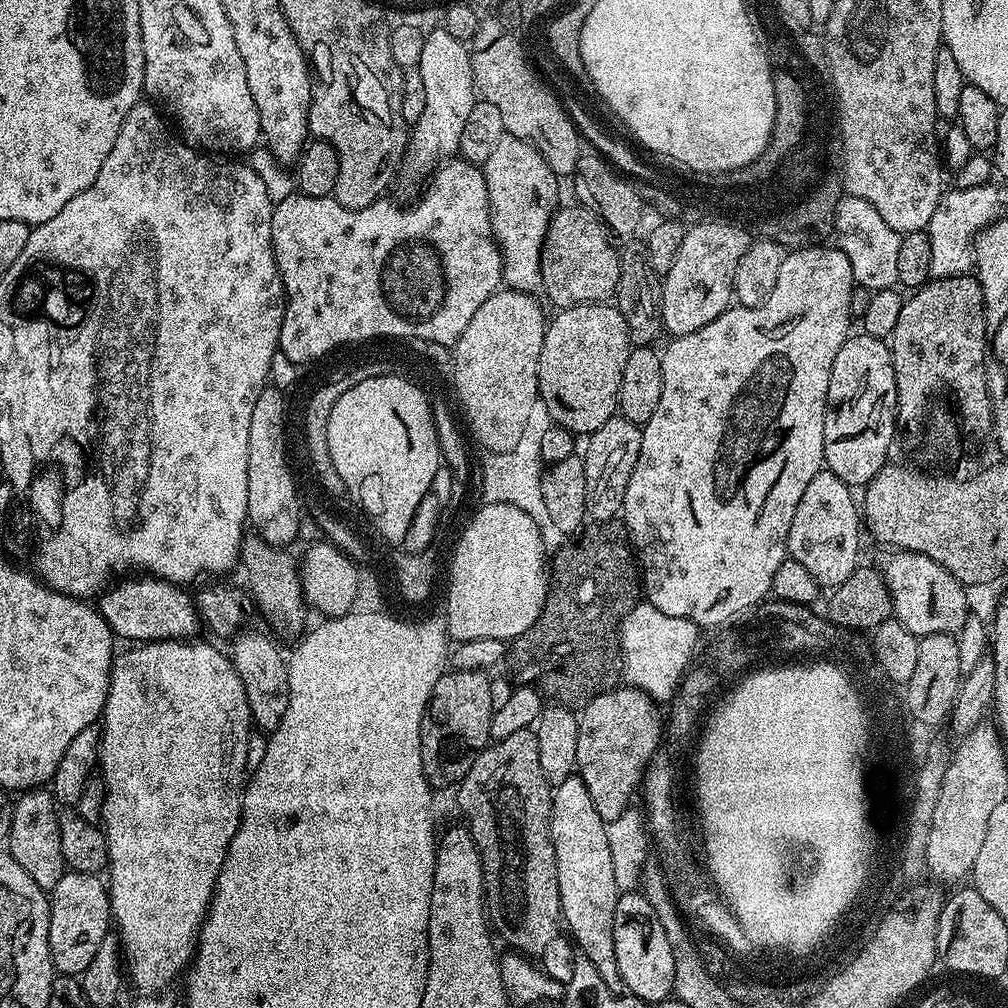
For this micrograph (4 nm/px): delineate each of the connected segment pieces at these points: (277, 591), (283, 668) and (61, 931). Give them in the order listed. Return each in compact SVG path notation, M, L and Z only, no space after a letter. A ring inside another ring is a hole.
M248 534L240 544L239 563L242 568L244 564L244 572L248 575L248 588L252 591L252 596L256 599L261 614L268 619L269 626L277 632L275 635L277 637L296 635L299 637L305 631L304 608L306 609L306 601L304 587L300 581L297 557L295 560L288 550L266 542L261 536Z
M244 630L231 641L233 644L230 651L234 670L238 678L242 678L242 686L246 690L252 723L264 734L271 734L278 722L282 722L282 714L286 714L286 706L290 702L288 662L285 653L280 653L279 646L275 644L277 641L272 640L267 640L260 632Z
M65 871L50 894L48 909L48 949L53 969L65 976L79 977L86 966L90 966L90 958L94 958L98 946L102 946L102 938L106 938L112 923L107 883L91 872Z

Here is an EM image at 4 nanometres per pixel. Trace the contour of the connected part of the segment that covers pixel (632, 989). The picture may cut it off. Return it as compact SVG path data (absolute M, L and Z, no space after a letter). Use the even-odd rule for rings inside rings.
M643 891L620 892L614 906L614 954L618 958L618 974L622 978L625 989L633 997L655 1006L665 1000L668 986L674 980L674 959L672 952L668 950L666 930L662 930L662 922L658 922L658 914L654 914L654 906L650 906Z

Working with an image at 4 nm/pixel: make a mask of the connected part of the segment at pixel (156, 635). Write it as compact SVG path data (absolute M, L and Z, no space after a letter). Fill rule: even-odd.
M128 578L117 579L111 586L105 587L101 591L105 592L100 596L100 604L98 603L101 618L117 637L124 636L127 632L136 632L137 641L140 642L191 640L199 633L196 631L201 631L200 611L196 608L191 591L188 593L181 585L159 578L124 579Z

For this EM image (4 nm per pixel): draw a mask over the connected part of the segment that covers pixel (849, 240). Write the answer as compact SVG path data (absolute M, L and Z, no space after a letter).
M844 194L837 202L835 218L835 239L838 246L850 246L854 252L844 252L850 258L852 279L859 287L869 292L881 292L884 288L896 288L898 284L898 246L901 233L886 226L886 218L866 202L866 198L858 198Z

